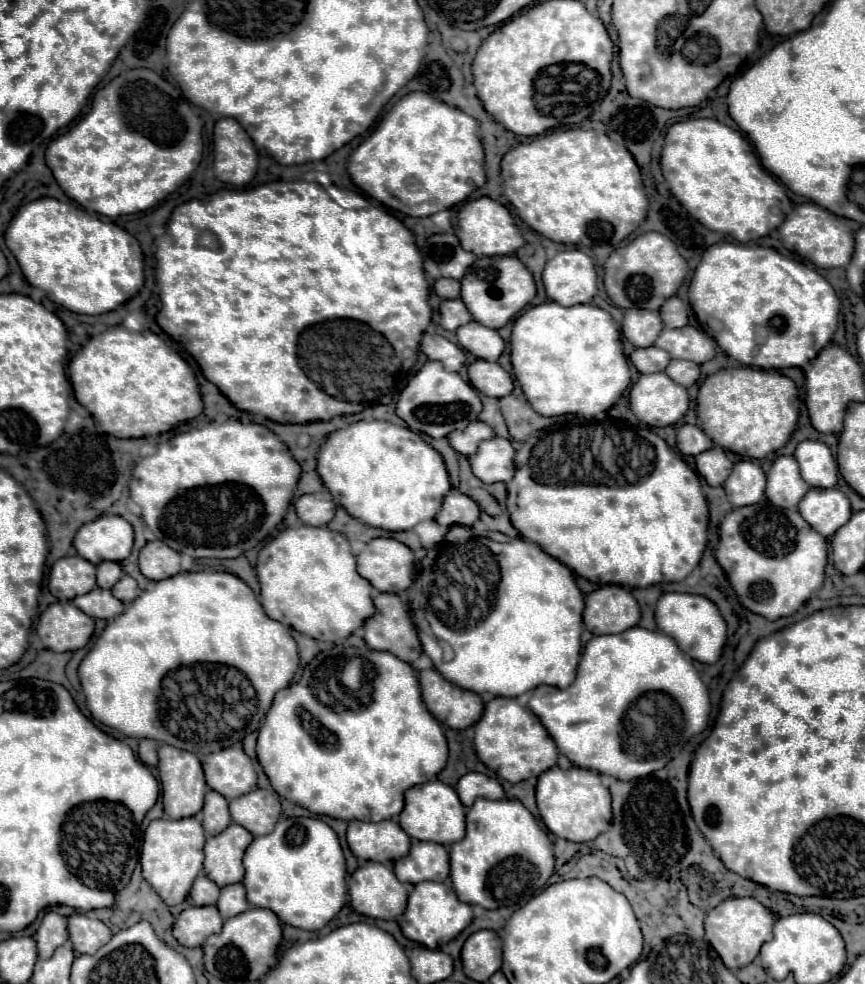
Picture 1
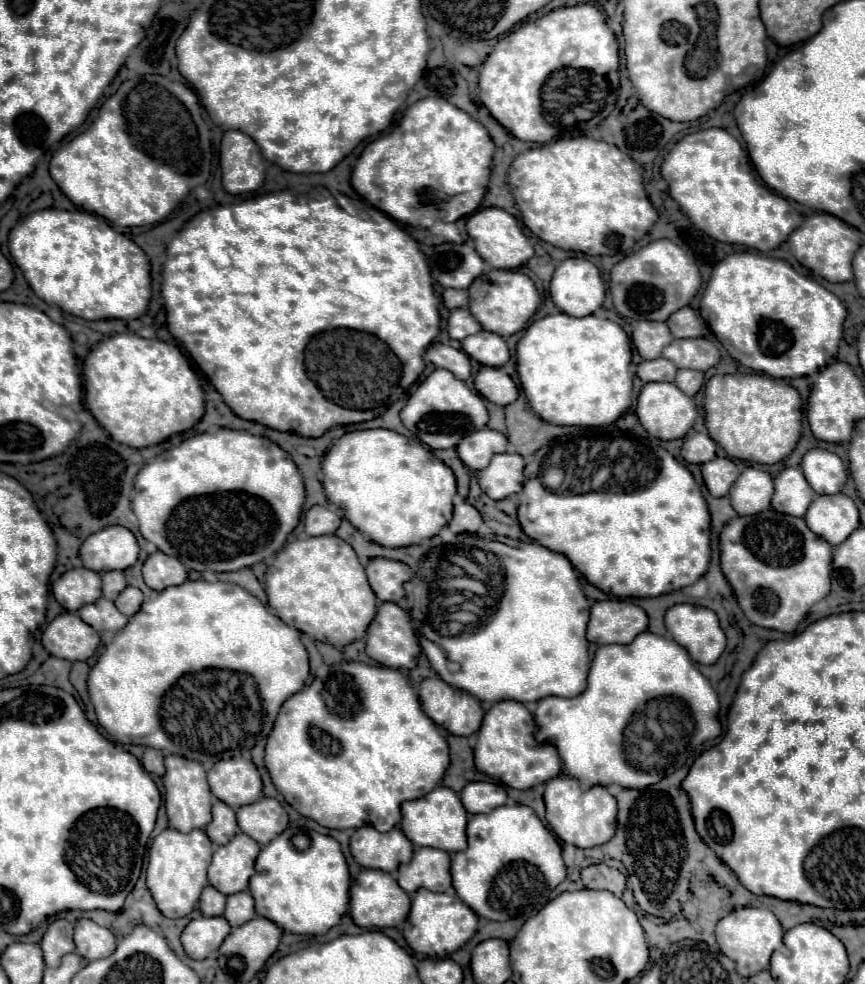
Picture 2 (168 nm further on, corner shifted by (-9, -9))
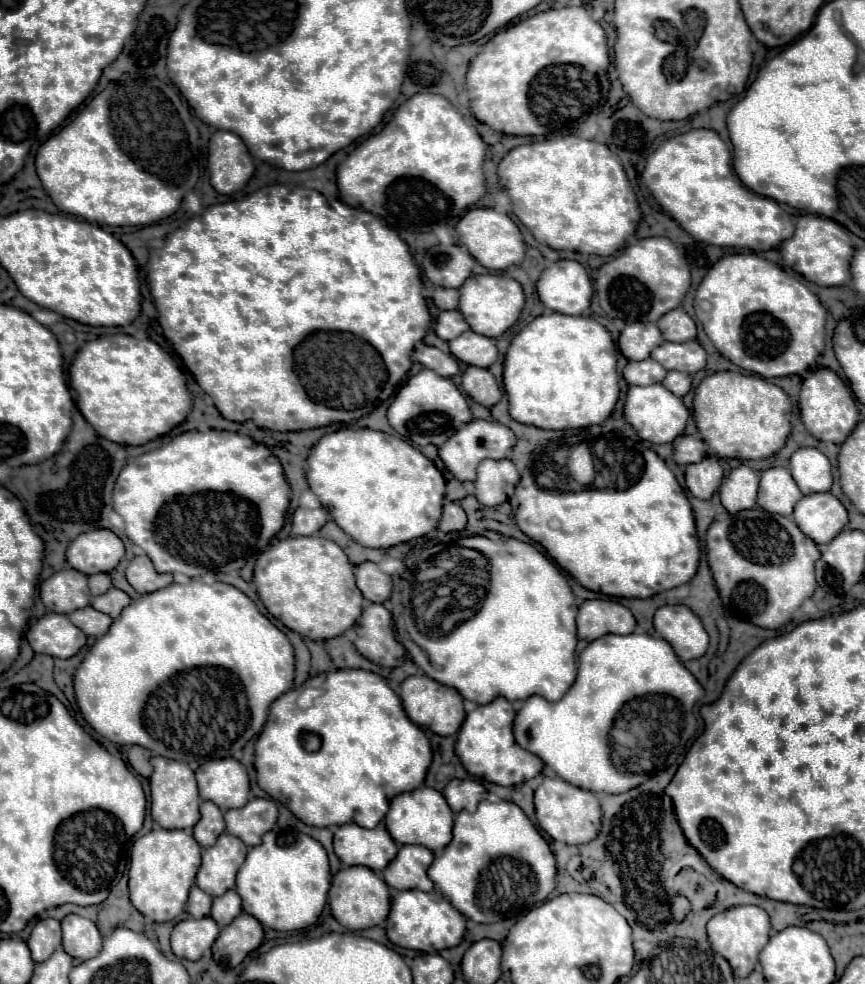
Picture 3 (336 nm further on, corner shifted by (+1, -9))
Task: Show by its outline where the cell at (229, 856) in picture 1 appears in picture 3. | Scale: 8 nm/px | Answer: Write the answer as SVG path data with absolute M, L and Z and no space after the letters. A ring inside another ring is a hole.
M227 832L217 842L203 850L203 864L197 872L195 884L209 896L221 896L235 888L235 876L247 856L247 846Z

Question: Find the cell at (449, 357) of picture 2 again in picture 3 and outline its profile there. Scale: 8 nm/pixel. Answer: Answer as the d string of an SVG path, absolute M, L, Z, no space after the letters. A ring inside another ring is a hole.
M417 344L415 352L413 352L413 360L421 362L425 368L437 372L439 376L451 378L459 372L459 364L457 358L453 354L445 354L435 346L427 346L427 344Z

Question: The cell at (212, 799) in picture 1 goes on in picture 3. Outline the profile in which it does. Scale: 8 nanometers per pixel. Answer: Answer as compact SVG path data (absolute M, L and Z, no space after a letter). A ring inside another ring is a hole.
M203 802L201 804L201 820L195 824L195 840L203 848L209 848L217 842L217 836L223 830L225 830L223 812L213 802Z

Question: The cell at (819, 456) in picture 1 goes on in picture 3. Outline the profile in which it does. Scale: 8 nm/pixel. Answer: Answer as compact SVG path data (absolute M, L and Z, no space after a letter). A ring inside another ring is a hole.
M799 448L791 456L789 470L803 494L829 492L833 484L829 458L817 448Z

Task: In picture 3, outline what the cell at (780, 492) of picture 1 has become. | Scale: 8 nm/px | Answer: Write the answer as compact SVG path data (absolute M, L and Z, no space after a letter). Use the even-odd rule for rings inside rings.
M769 468L761 474L759 506L767 512L791 516L795 504L803 498L787 468Z

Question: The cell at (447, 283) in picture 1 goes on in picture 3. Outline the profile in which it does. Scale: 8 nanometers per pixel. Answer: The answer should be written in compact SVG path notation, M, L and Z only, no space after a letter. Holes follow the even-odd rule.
M435 288L435 292L433 292L433 302L439 310L455 310L457 300L459 300L459 290Z

